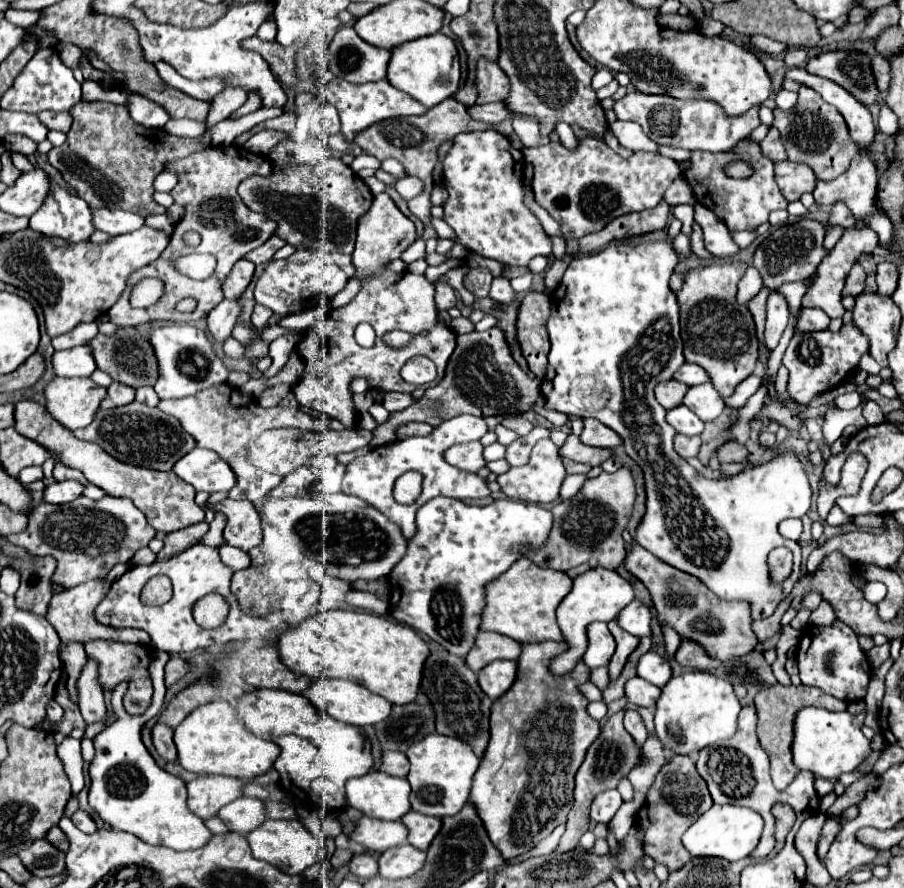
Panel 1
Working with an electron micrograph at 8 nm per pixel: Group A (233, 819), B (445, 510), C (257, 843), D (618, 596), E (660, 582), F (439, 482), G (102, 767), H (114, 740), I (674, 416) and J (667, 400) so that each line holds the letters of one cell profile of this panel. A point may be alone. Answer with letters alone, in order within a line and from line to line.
A
B
C
D
E
F
G H
I
J

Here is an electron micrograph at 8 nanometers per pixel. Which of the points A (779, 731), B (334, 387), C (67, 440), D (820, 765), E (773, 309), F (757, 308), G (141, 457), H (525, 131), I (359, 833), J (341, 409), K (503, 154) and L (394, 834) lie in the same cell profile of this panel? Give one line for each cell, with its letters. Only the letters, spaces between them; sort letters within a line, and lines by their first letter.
A
B J
C
D
E
F
G
H
I L
K

